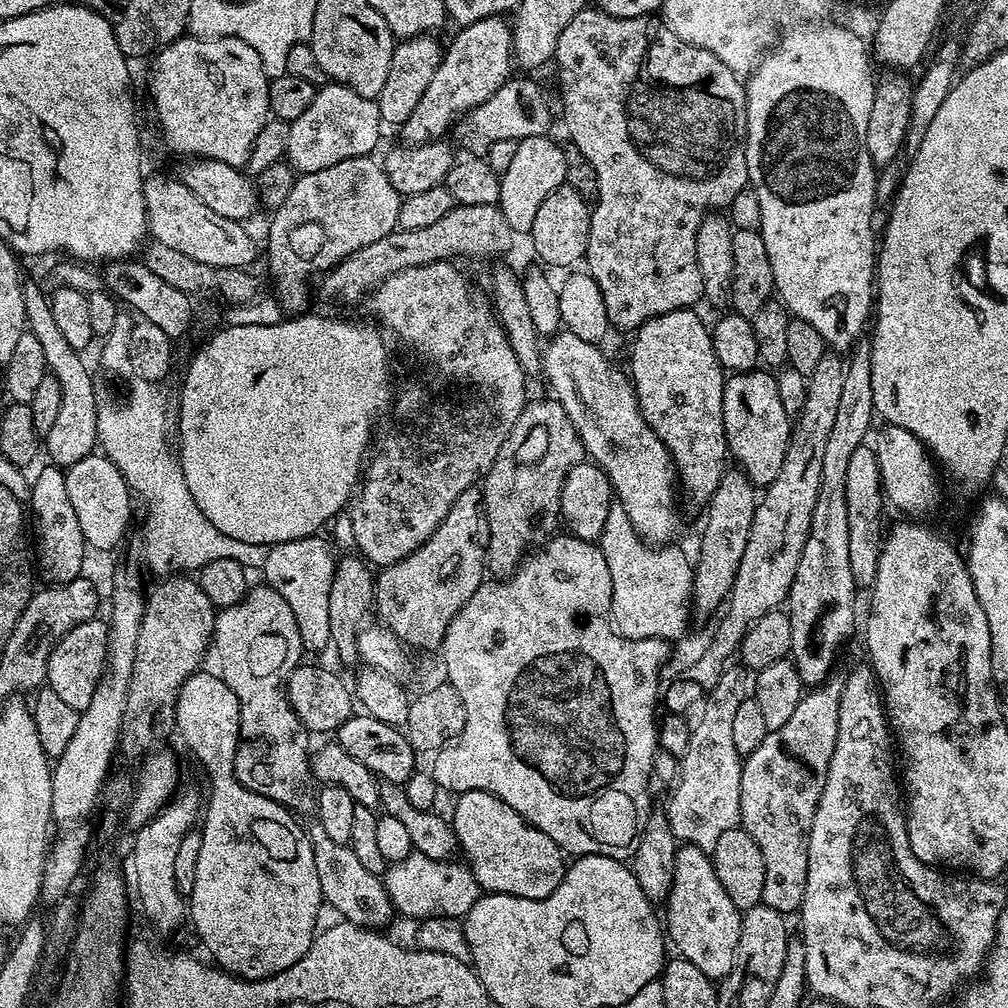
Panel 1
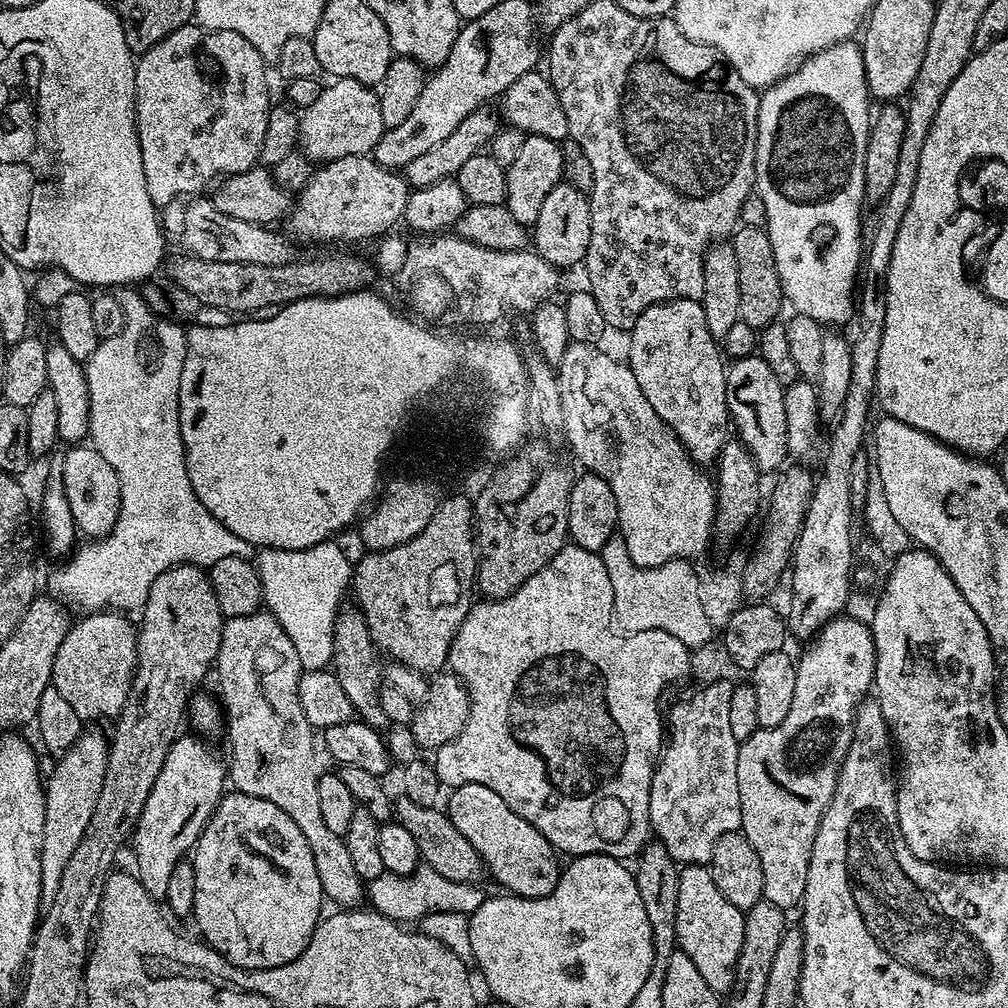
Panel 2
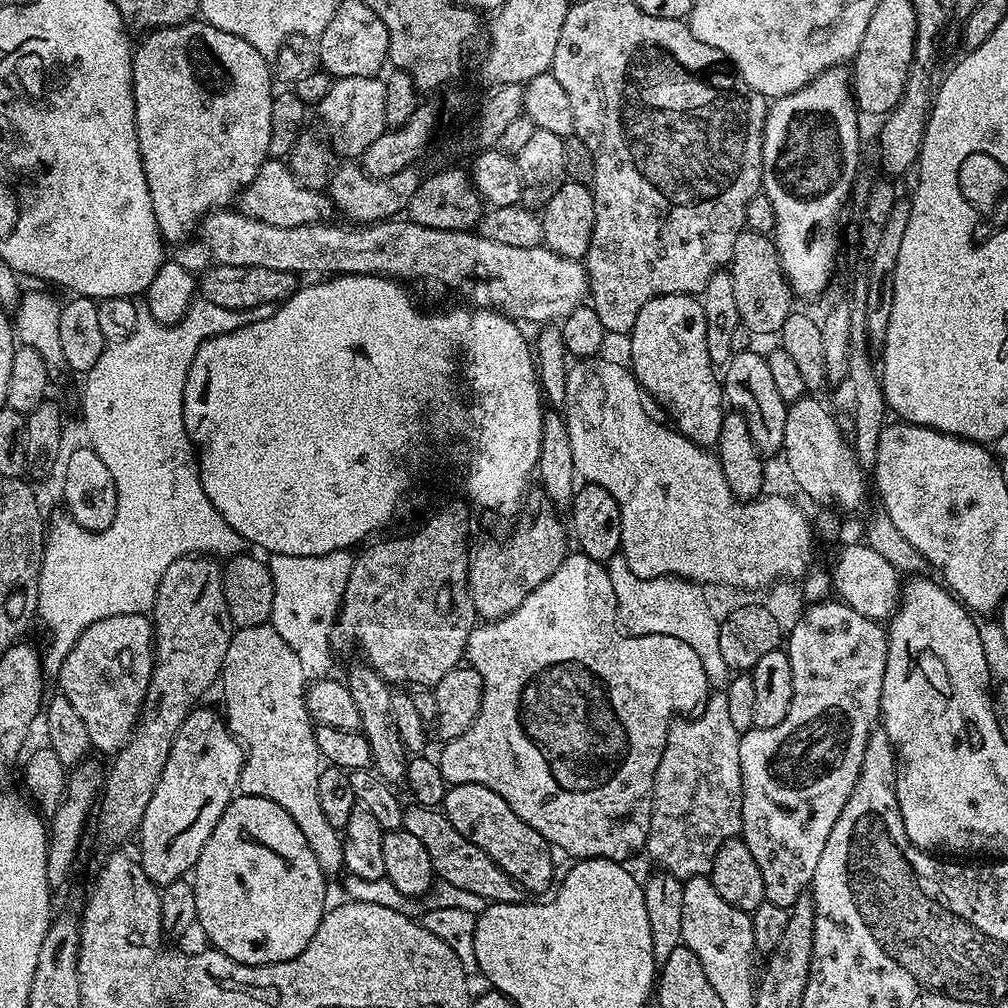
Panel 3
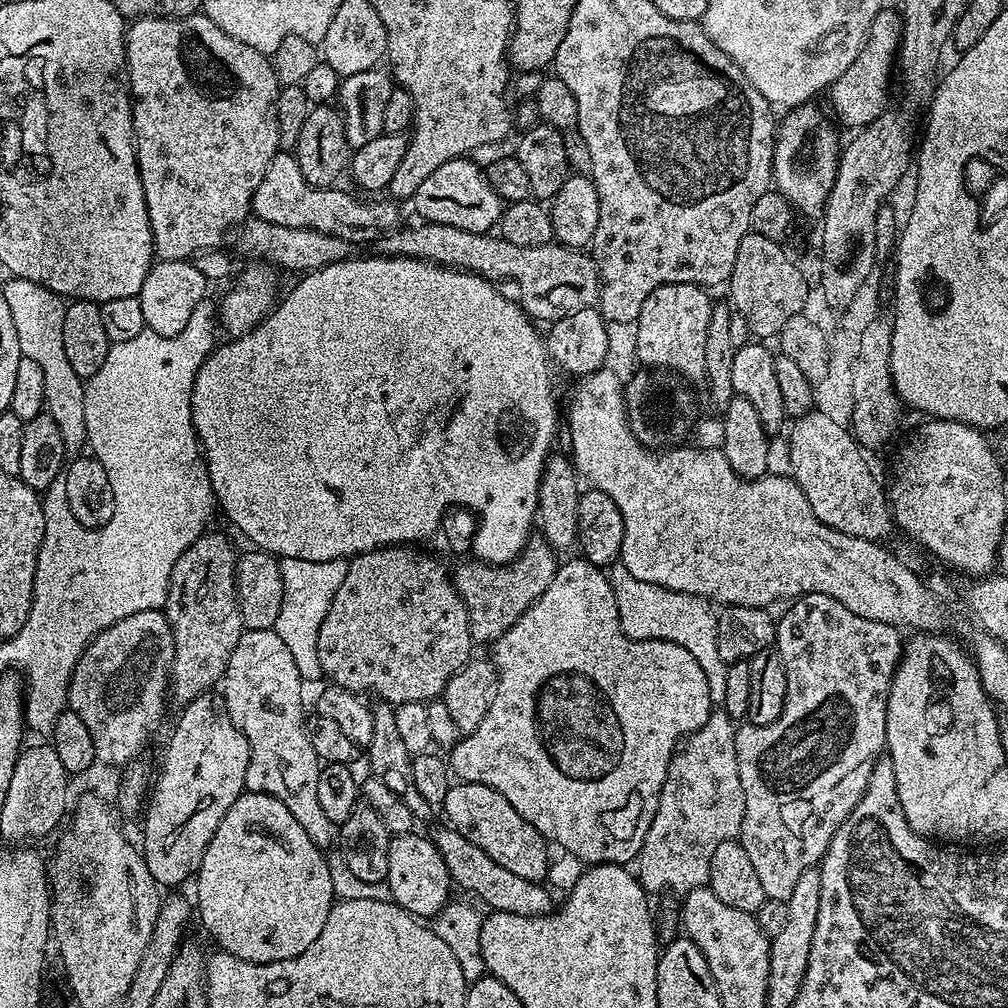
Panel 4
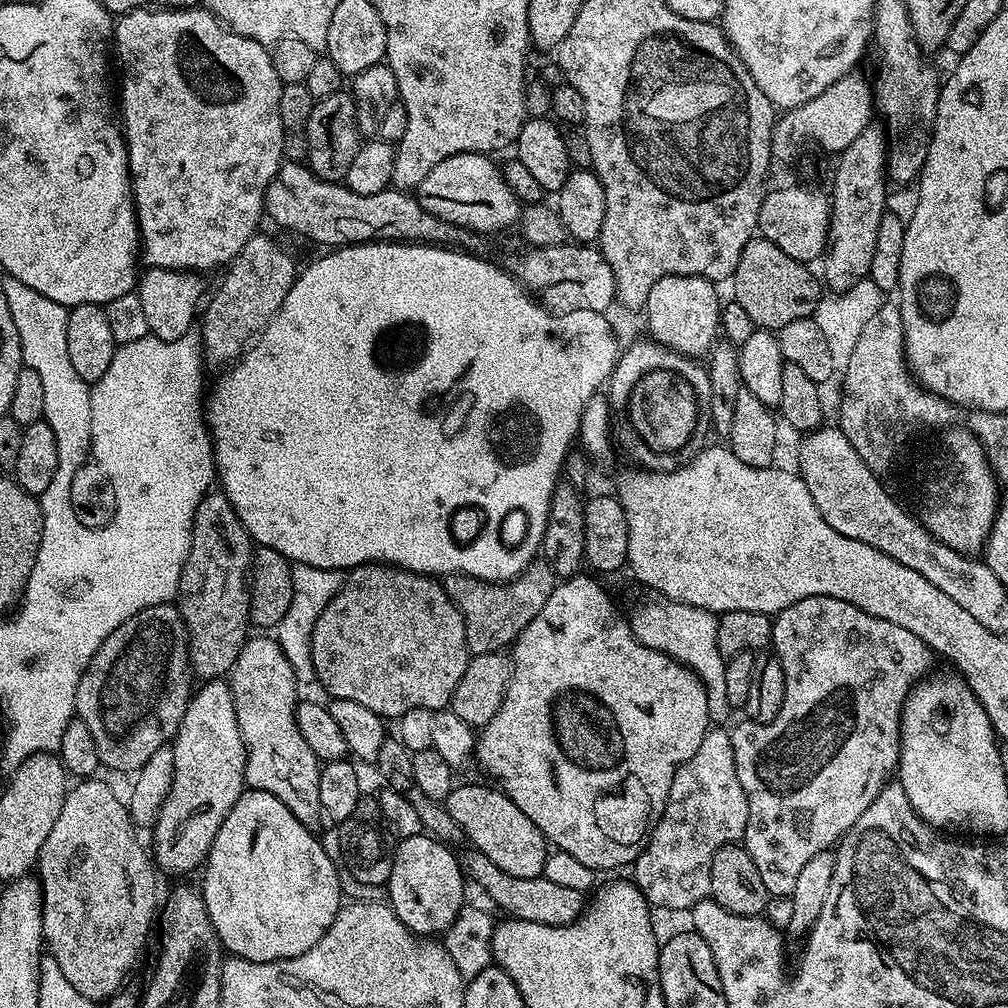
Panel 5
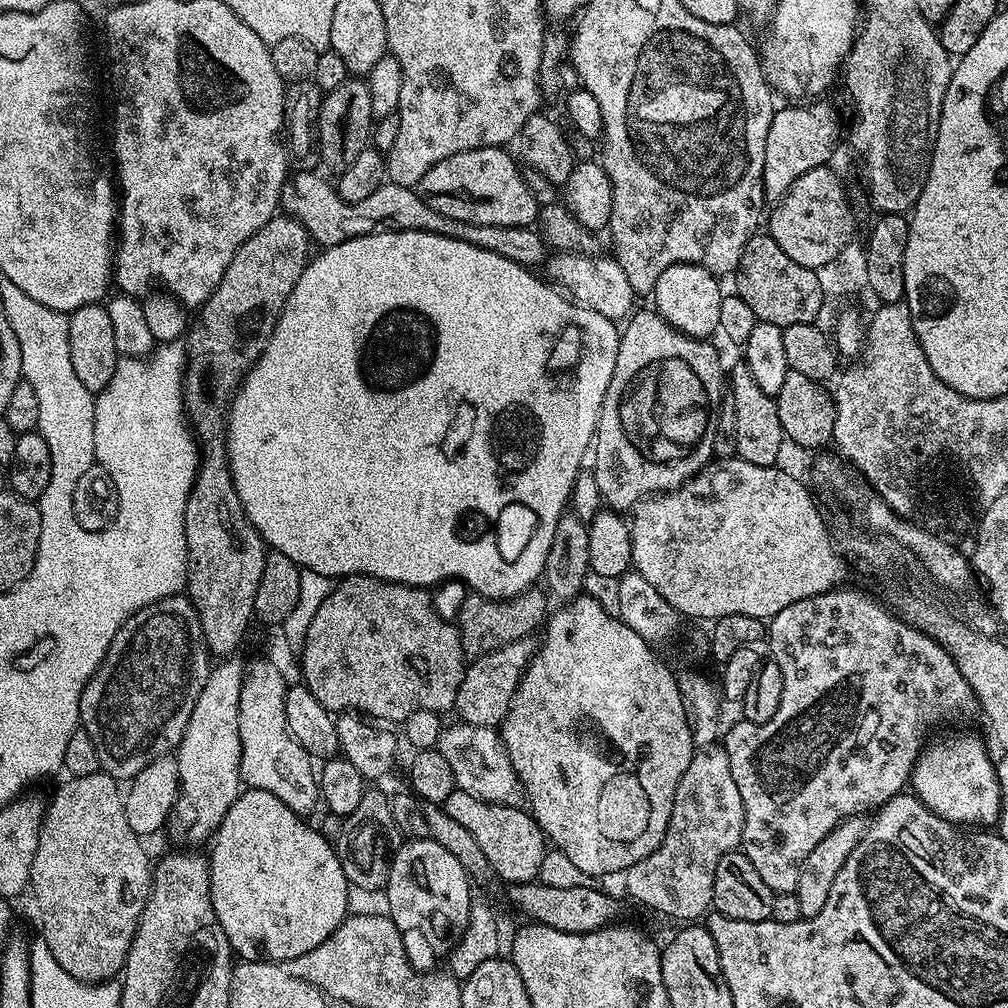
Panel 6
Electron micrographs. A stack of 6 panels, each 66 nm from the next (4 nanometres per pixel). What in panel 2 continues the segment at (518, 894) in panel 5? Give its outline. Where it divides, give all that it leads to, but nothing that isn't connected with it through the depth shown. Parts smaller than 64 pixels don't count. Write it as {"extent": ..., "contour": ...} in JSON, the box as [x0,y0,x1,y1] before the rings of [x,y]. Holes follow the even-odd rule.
{"extent":[393,795,486,884],"contour":[[[399,795],[393,803],[393,815],[395,823],[405,827],[413,835],[421,861],[427,867],[459,884],[474,884],[485,879],[486,869],[478,850],[470,846],[470,842],[459,833],[457,826],[441,807],[418,806],[416,802],[410,802],[405,796]]]}

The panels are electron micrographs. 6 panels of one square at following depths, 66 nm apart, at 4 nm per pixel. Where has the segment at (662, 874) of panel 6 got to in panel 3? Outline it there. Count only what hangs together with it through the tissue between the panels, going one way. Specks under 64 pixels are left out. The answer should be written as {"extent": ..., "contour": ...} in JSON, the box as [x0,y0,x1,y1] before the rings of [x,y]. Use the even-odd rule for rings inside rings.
{"extent":[646,691,742,881],"contour":[[[713,691],[705,700],[702,711],[692,719],[680,718],[668,727],[662,762],[658,762],[652,787],[652,821],[646,845],[649,858],[660,864],[656,866],[681,881],[692,876],[708,876],[714,866],[714,854],[718,854],[718,846],[722,846],[722,842],[739,837],[742,826],[742,733],[734,730],[726,702],[726,691]]]}

